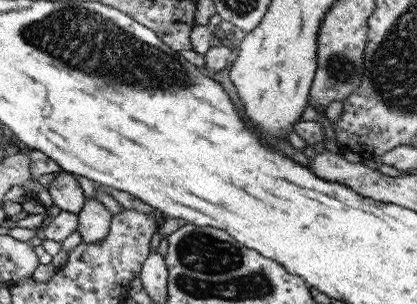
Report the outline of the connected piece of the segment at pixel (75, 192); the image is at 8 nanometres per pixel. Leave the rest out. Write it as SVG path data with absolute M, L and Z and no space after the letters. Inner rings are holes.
M67 171L55 173L59 175L55 176L48 188L53 204L62 211L78 215L83 210L87 198L84 197L84 191L76 181L76 175Z

